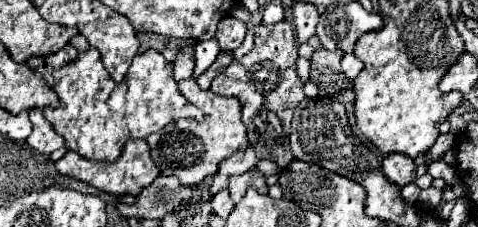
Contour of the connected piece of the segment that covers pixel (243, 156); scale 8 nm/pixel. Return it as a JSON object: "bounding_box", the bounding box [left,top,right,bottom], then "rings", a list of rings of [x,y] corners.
{"bounding_box":[213,147,259,193],"rings":[[[249,147],[247,151],[241,151],[241,153],[235,153],[235,155],[227,157],[223,163],[219,163],[219,173],[217,173],[215,183],[213,183],[213,193],[217,193],[219,189],[227,187],[227,177],[241,175],[241,173],[245,173],[249,169],[255,169],[257,161],[259,159],[257,159],[253,147]]]}

